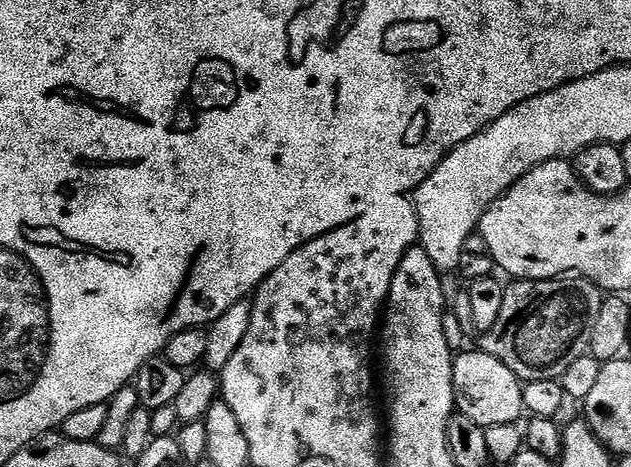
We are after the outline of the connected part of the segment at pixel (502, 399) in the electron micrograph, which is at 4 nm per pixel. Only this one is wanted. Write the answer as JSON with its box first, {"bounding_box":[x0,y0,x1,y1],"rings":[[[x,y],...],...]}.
{"bounding_box":[452,349,524,427],"rings":[[[466,349],[455,358],[452,381],[454,382],[454,406],[459,412],[481,427],[492,425],[508,425],[518,423],[524,415],[522,406],[523,382],[504,365],[504,361],[496,361],[487,351]]]}

